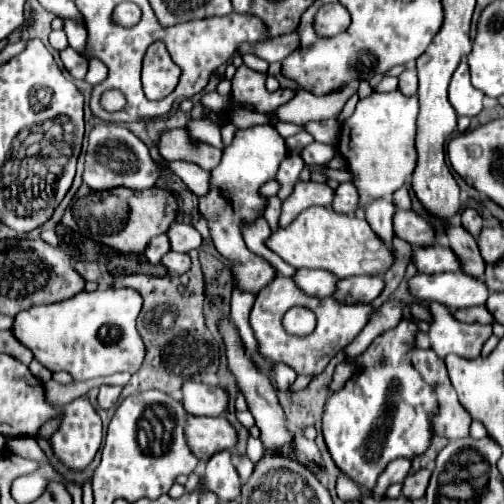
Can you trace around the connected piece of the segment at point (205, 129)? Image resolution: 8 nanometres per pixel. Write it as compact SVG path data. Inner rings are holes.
M207 118L207 120L191 120L191 122L187 124L187 130L189 130L191 136L199 136L203 142L213 144L213 146L219 148L219 150L225 150L225 144L223 144L219 126L215 126L209 118Z

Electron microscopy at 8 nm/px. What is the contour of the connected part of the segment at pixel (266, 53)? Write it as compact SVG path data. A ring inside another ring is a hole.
M291 32L285 34L283 38L271 40L271 42L255 42L255 44L247 44L247 46L239 46L239 54L255 54L261 56L267 62L283 62L293 50L299 48L299 32Z

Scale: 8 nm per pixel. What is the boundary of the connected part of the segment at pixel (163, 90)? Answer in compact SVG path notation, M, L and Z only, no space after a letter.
M163 42L151 44L143 60L143 90L149 100L161 100L169 96L179 80L179 70Z

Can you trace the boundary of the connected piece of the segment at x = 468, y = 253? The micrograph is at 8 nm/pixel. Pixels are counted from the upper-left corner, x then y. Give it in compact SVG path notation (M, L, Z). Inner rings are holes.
M457 220L447 228L447 236L451 242L451 250L455 252L455 256L461 262L461 272L469 274L473 278L483 278L485 262L479 254L475 238L471 234L467 234L467 230L463 230L463 226Z

